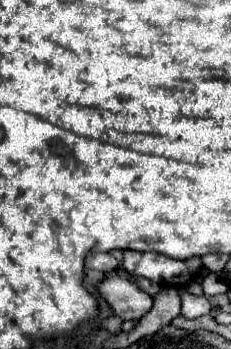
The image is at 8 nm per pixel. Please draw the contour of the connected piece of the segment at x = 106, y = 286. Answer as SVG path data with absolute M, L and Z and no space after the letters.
M106 277L98 285L98 293L106 299L106 303L120 319L138 321L152 309L152 297L122 277Z

